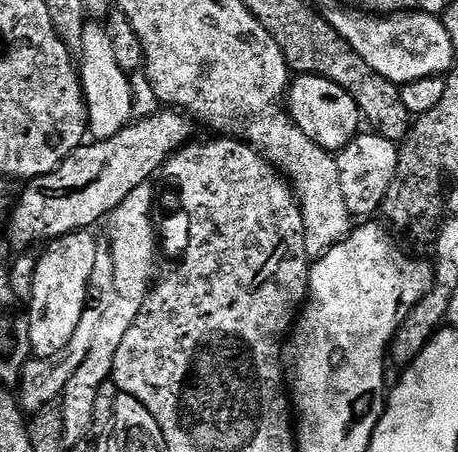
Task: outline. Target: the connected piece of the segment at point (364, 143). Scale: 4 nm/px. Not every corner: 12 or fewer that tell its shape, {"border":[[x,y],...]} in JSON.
{"border":[[362,131],[336,154],[351,218],[373,218],[396,184],[399,146]]}

